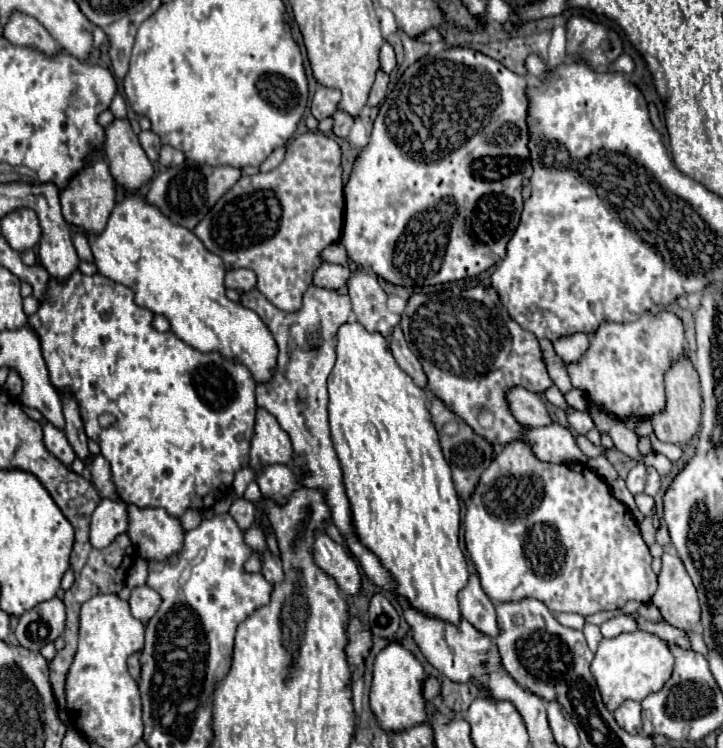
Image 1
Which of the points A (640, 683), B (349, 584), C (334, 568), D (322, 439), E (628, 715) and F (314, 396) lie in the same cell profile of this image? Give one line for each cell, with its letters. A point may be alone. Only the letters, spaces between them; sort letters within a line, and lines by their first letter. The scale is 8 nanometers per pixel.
A
B C
D F
E

